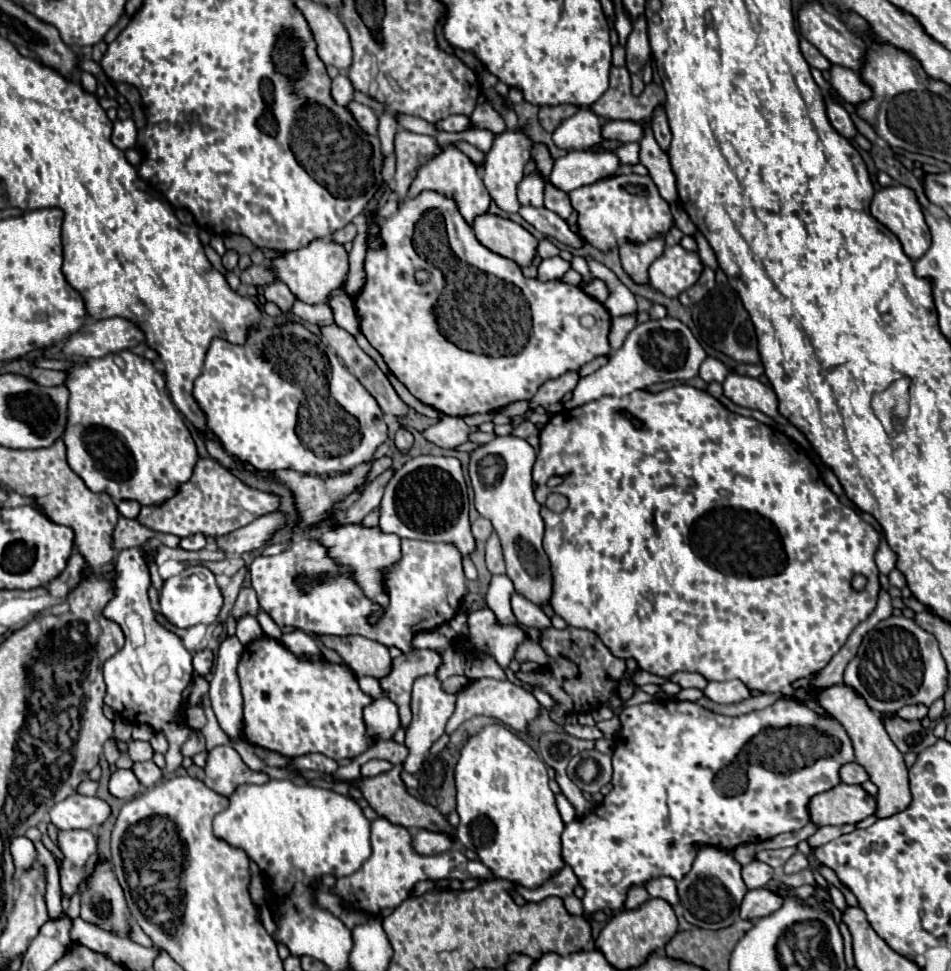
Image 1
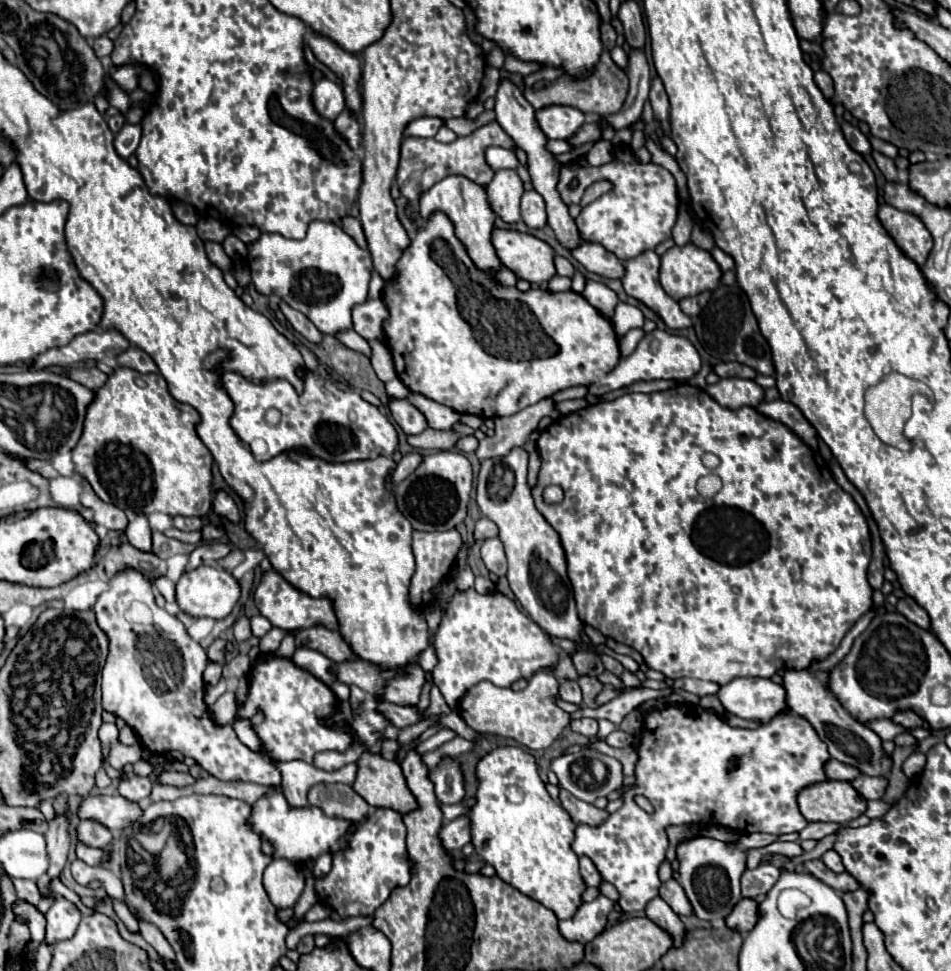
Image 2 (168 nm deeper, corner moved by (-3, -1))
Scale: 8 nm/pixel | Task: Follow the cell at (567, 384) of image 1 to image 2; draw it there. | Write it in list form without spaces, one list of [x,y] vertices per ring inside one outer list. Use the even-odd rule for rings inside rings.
[[[545,397],[539,403],[529,405],[515,415],[499,417],[495,419],[495,435],[479,441],[475,455],[479,457],[479,461],[489,457],[501,457],[509,453],[509,449],[521,447],[527,441],[529,433],[537,429],[537,423],[541,421],[541,417],[559,419],[559,415],[561,413],[557,411],[553,397]]]

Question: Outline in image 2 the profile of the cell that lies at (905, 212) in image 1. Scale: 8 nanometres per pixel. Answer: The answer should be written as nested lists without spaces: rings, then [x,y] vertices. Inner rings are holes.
[[[887,203],[879,207],[877,215],[887,233],[895,239],[897,247],[921,267],[933,247],[931,233],[923,225],[923,221],[917,215],[901,211]]]

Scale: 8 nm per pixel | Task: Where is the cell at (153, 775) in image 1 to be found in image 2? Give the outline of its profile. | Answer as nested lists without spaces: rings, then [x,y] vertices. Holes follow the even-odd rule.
[[[163,771],[155,781],[159,785],[173,785],[173,787],[185,787],[195,783],[195,779],[189,773],[177,773],[177,771]]]

